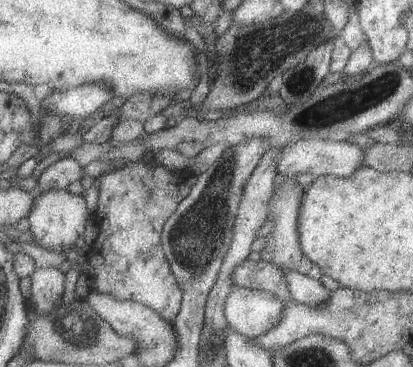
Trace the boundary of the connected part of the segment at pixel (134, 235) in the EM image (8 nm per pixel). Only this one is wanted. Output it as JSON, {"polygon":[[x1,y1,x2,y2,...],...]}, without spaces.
{"polygon":[[152,159,128,161,123,168,103,173,99,182,98,203,94,219,98,225,98,237,86,246,88,280,95,282,93,290,113,295,117,300,132,300,154,310,164,321,171,324,182,301,182,292,170,271,163,254,159,233,163,223,173,214,179,201,195,184,197,176,188,172,171,172,167,167]]}

